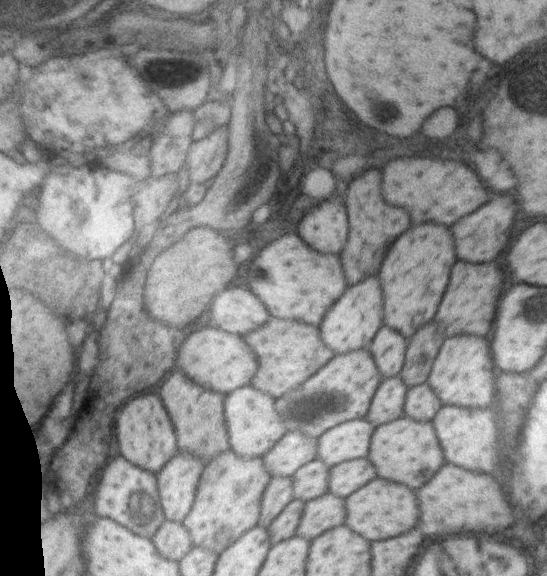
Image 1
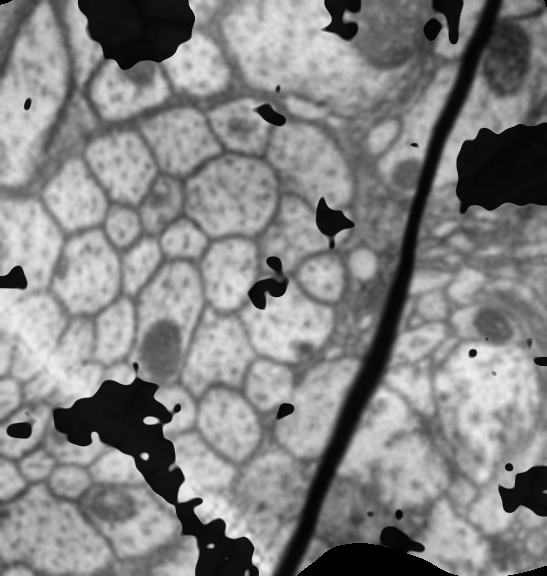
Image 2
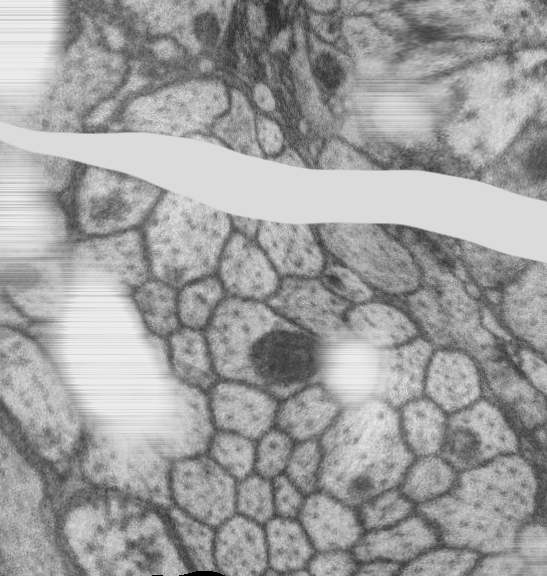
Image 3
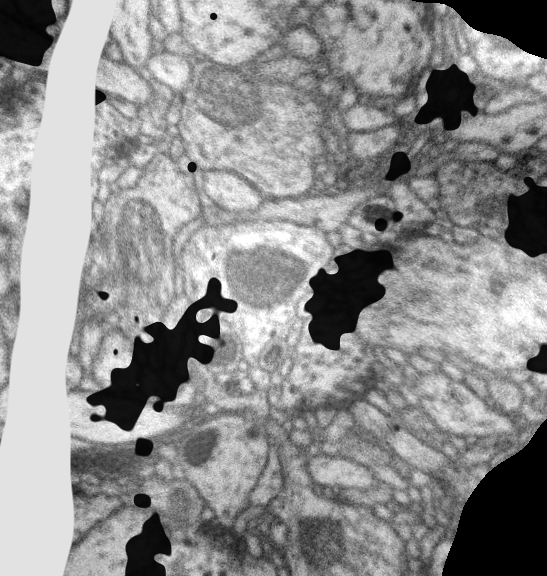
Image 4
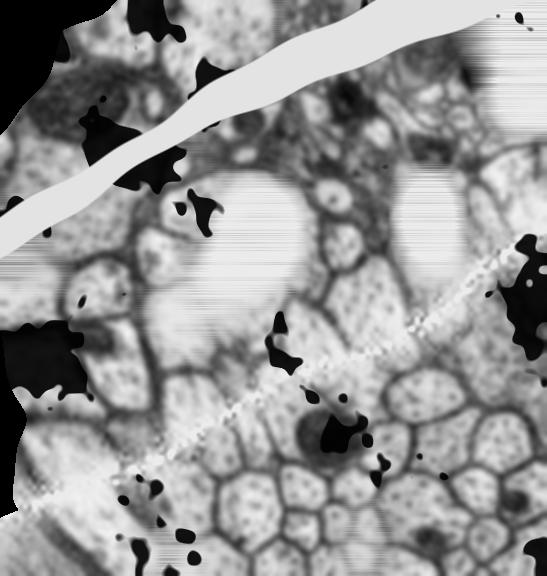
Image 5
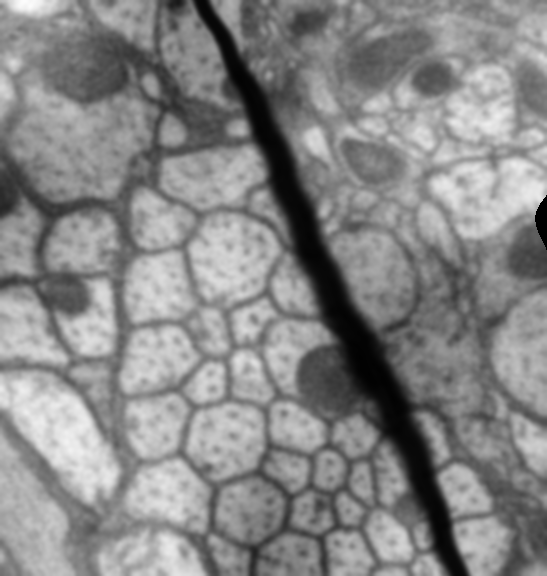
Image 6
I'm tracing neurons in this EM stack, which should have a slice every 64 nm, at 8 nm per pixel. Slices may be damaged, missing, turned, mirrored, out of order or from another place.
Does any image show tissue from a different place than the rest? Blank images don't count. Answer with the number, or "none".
4

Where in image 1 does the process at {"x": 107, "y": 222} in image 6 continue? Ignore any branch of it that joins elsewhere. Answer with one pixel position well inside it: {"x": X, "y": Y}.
{"x": 546, "y": 255}

